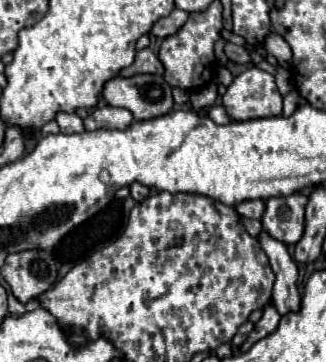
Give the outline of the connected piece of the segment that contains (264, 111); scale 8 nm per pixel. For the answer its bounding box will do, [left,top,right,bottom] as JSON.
[223,66,281,122]

